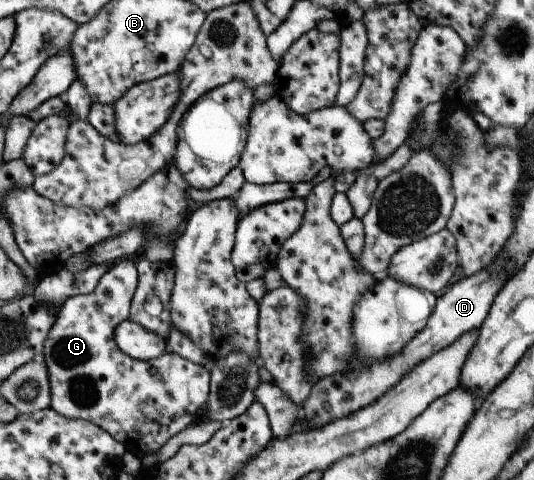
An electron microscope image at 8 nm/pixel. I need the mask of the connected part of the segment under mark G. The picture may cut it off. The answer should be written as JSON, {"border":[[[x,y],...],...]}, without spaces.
{"border":[[[118,261],[109,266],[106,272],[99,278],[97,286],[91,293],[79,294],[64,300],[63,304],[56,311],[55,321],[49,332],[47,332],[46,340],[42,345],[42,360],[45,362],[45,367],[47,368],[47,376],[49,376],[49,394],[51,394],[50,408],[57,412],[62,418],[69,419],[82,419],[92,422],[95,426],[101,427],[111,438],[115,439],[115,442],[121,443],[124,450],[134,451],[139,457],[143,458],[145,455],[150,453],[155,453],[157,449],[165,444],[168,438],[171,438],[174,434],[181,432],[187,425],[191,425],[197,420],[200,415],[202,407],[207,401],[207,394],[209,393],[209,376],[208,370],[202,366],[197,366],[185,358],[181,358],[170,350],[166,350],[157,358],[153,358],[149,361],[139,361],[126,354],[123,354],[115,342],[113,342],[113,330],[115,326],[127,319],[127,314],[129,313],[130,301],[133,297],[133,292],[135,291],[137,284],[137,272],[136,267],[132,262]]]}

